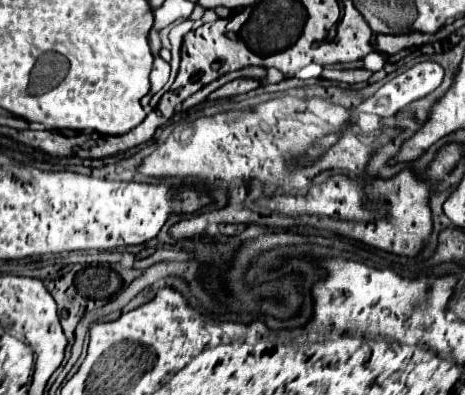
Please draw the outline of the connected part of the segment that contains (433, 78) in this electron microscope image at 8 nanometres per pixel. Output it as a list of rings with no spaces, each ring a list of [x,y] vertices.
[[[422,61],[400,73],[386,85],[382,85],[372,97],[368,97],[362,105],[352,109],[352,121],[356,121],[358,113],[376,113],[380,117],[392,117],[408,103],[426,97],[436,87],[440,87],[444,79],[444,69],[436,61]]]

